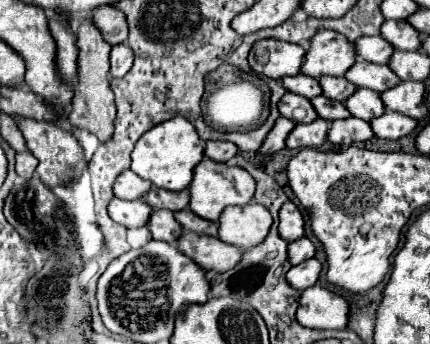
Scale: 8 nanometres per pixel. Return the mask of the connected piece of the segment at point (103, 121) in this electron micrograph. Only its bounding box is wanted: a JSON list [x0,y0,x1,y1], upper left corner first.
[68,18,116,142]

